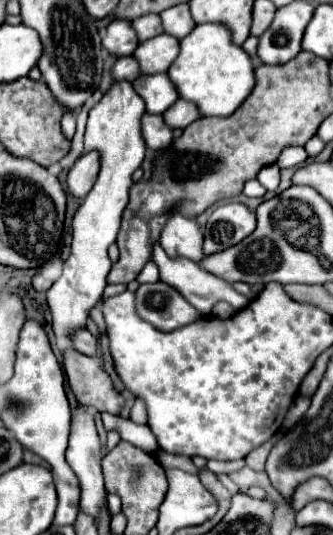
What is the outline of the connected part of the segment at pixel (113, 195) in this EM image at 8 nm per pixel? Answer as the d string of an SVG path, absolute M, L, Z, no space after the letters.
M128 81L114 83L88 113L84 151L100 153L100 173L92 191L86 195L74 215L72 249L70 257L64 261L64 271L60 279L46 291L56 337L70 337L74 329L84 327L88 319L88 309L92 309L100 301L106 287L106 275L112 265L108 257L108 247L116 241L120 217L128 203L128 189L132 187L132 173L140 167L146 151L140 133L142 115L144 101Z

